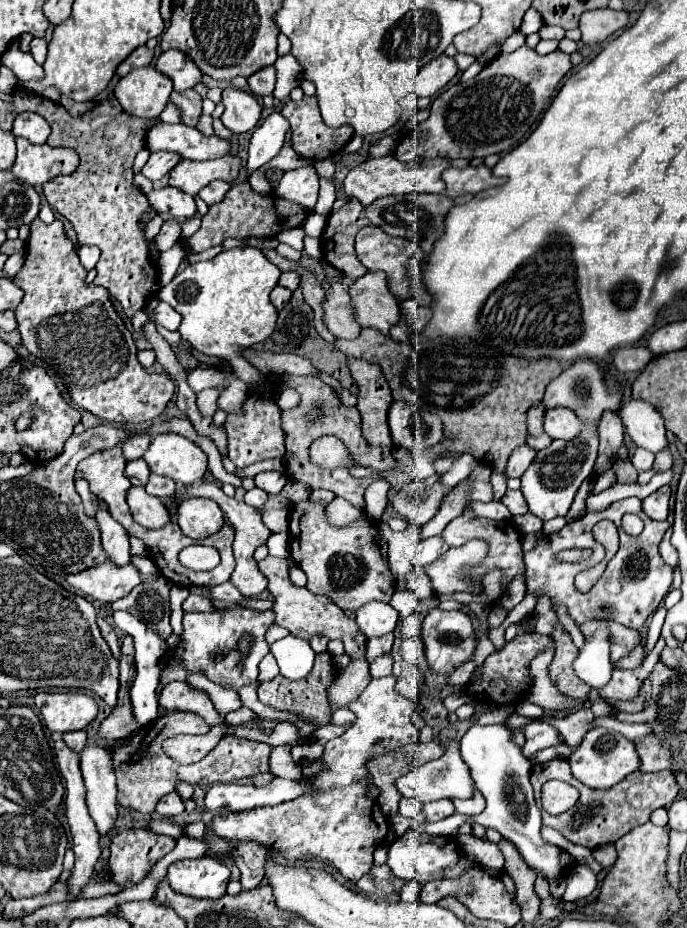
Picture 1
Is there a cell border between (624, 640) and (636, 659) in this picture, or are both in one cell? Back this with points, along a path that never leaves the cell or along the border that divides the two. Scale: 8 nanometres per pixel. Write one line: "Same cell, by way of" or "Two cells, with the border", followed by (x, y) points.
Two cells, with the border (614, 664), (618, 660), (621, 660), (624, 656), (627, 656), (632, 651), (632, 648), (634, 648), (634, 646), (641, 644)

